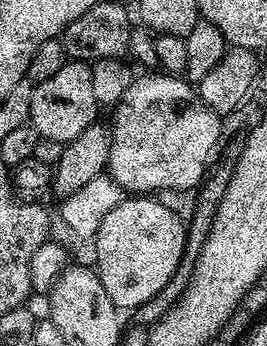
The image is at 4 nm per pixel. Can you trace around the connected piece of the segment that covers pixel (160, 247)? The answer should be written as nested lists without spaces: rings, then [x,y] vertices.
[[[131,195],[126,199],[128,201],[116,200],[112,204],[109,215],[101,219],[101,227],[93,238],[93,268],[99,275],[101,287],[105,287],[105,295],[109,295],[120,311],[139,309],[170,286],[187,237],[185,222],[154,196]]]

